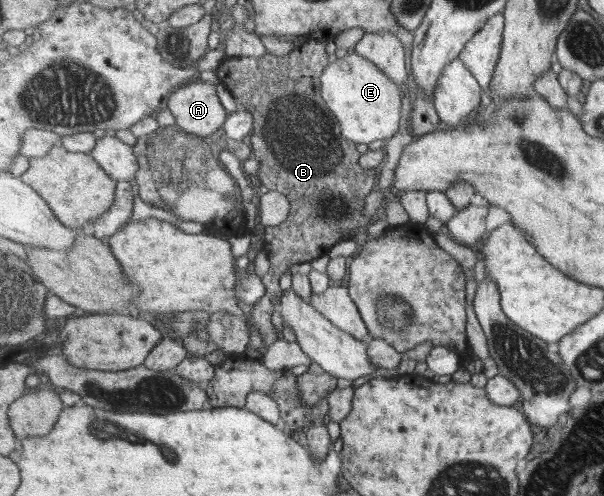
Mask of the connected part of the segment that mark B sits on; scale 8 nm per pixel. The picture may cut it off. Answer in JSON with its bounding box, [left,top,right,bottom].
[216,39,377,294]

